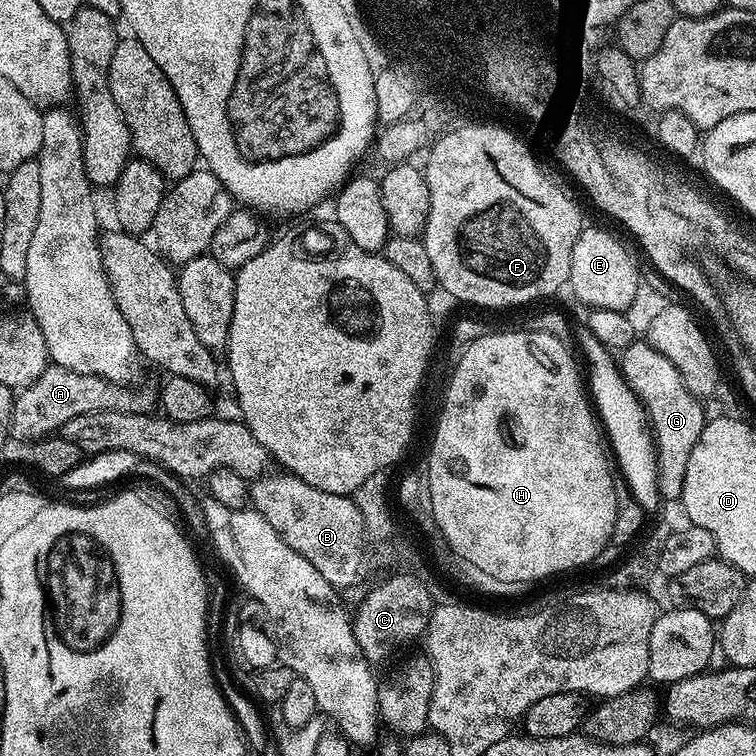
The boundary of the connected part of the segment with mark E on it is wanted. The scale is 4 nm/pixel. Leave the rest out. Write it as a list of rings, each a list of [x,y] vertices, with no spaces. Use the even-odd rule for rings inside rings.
[[[585,227],[581,231],[574,242],[568,284],[573,294],[585,304],[585,309],[627,312],[641,283],[642,277],[631,254],[606,229]]]

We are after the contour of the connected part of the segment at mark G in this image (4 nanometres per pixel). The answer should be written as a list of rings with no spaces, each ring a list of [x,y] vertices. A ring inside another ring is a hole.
[[[638,338],[622,349],[618,356],[620,373],[639,398],[650,425],[652,439],[656,446],[656,477],[660,495],[665,501],[679,501],[682,482],[686,482],[686,462],[690,462],[690,450],[698,442],[706,423],[701,401],[682,382],[682,374],[674,370],[674,362],[666,354],[658,354],[647,339]]]

